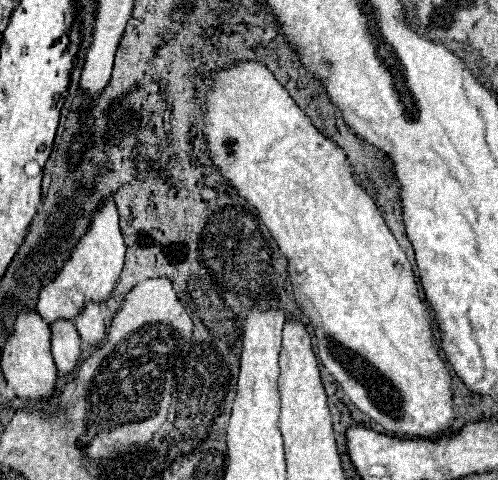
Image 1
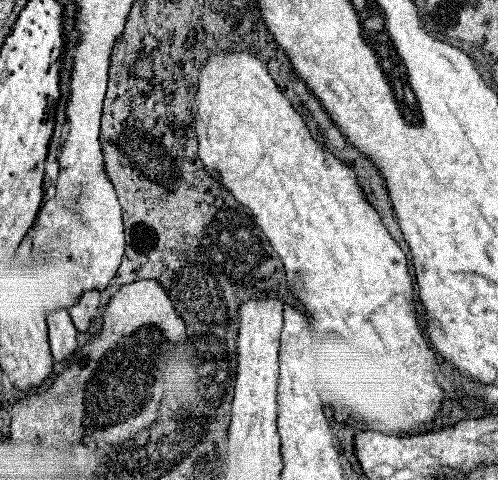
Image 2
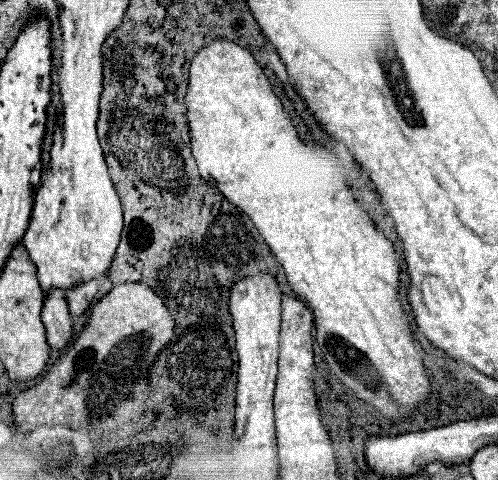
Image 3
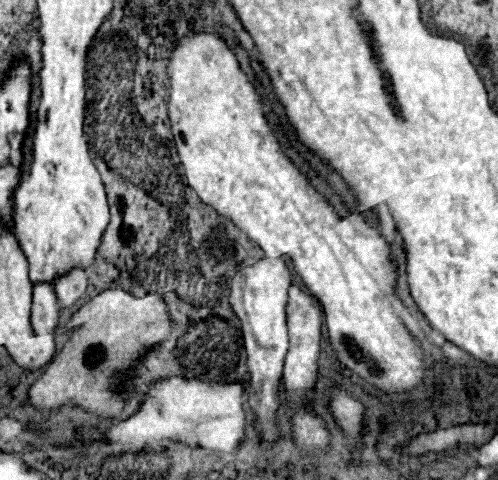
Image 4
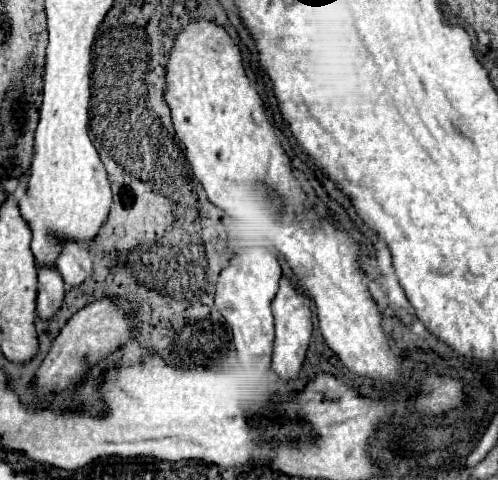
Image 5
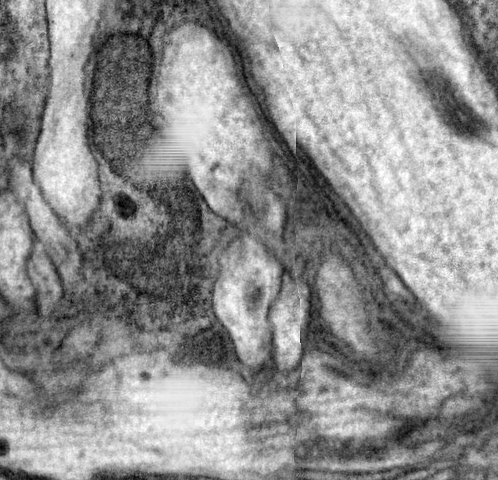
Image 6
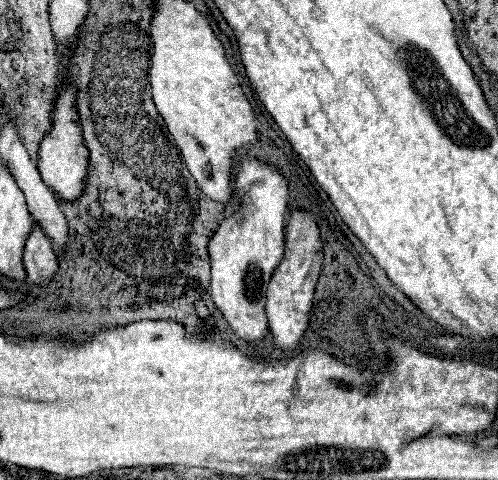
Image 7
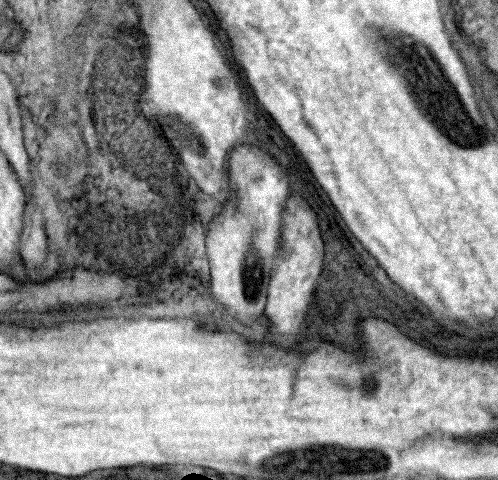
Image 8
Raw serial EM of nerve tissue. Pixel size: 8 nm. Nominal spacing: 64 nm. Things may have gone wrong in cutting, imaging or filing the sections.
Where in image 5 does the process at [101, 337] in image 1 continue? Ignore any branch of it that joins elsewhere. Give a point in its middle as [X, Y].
[77, 266]

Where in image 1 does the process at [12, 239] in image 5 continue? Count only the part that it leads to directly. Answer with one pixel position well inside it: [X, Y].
[28, 366]

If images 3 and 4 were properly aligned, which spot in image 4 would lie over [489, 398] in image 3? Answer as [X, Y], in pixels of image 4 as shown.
[497, 395]

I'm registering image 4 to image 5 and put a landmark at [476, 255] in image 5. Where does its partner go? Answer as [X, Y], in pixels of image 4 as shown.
[485, 252]

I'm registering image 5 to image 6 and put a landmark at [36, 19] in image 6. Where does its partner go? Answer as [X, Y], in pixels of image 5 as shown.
[35, 9]

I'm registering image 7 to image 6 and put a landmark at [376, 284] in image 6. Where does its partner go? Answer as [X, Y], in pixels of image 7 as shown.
[377, 294]

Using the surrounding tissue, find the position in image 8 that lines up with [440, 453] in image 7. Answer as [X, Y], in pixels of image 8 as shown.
[440, 453]

